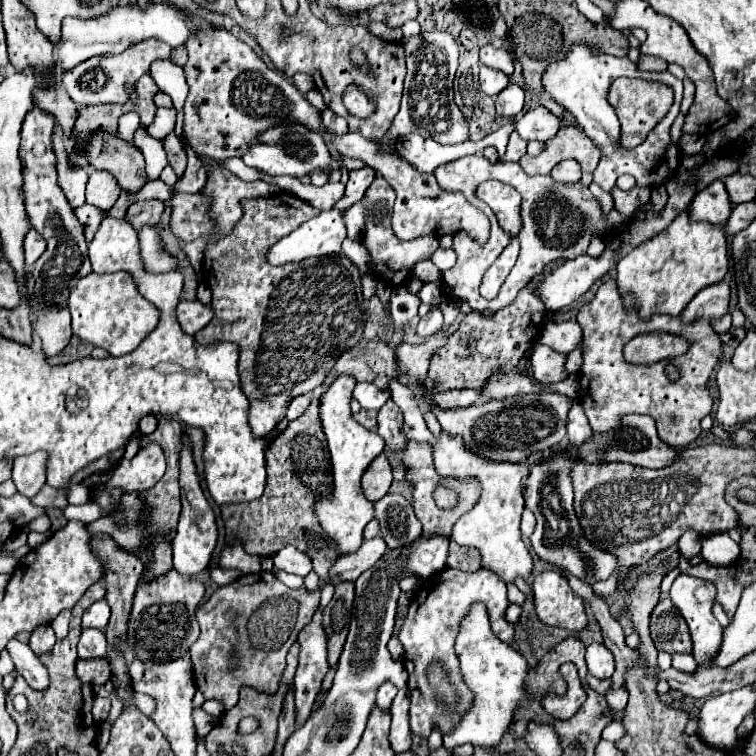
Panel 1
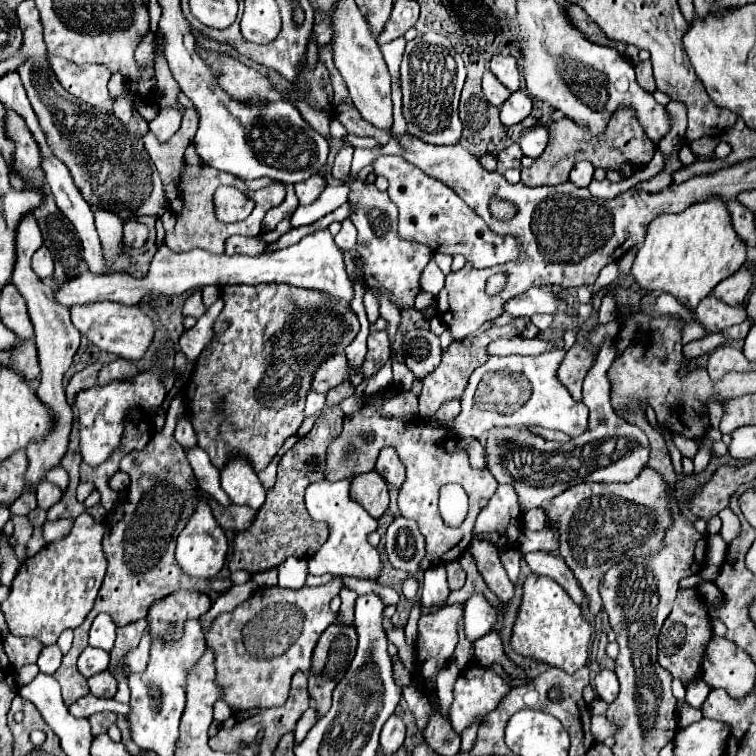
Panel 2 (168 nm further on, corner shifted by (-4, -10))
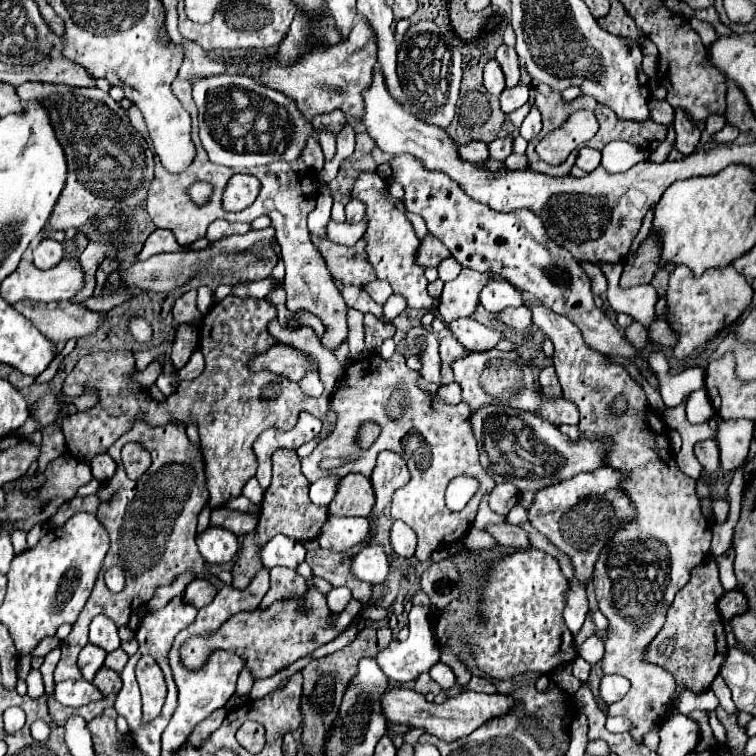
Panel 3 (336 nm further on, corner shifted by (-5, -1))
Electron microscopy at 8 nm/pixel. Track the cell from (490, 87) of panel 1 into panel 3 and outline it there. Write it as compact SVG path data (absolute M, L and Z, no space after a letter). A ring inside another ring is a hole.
M491 59L485 65L485 73L483 73L483 85L491 95L501 95L501 91L505 89L505 75L501 71L501 67L497 65L495 59Z

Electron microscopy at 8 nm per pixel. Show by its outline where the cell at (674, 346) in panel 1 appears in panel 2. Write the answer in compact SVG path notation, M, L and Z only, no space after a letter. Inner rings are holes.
M678 314L674 315L673 317L680 318L683 321L683 327L682 327L683 345L688 344L695 340L702 339L707 335L707 332L704 330L704 328L702 328L697 322L685 321Z

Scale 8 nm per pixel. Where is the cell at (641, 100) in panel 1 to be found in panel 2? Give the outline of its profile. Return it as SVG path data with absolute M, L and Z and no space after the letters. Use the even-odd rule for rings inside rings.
M618 110L602 136L590 136L588 128L578 126L574 120L566 116L550 122L548 134L550 140L546 150L534 160L530 168L522 168L522 182L526 182L526 186L562 184L568 180L568 174L574 164L580 160L590 160L594 168L610 170L610 168L618 168L624 162L630 162L634 166L646 166L656 154L656 144L650 138L646 138L646 132L642 130L642 126L638 124L638 120L630 110Z

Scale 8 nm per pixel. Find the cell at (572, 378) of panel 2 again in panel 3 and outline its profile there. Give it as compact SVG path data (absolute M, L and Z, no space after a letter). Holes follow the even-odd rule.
M531 305L531 311L533 311L533 323L555 345L553 361L555 361L555 371L557 371L559 383L563 387L565 397L571 399L581 411L579 431L583 435L587 435L589 439L611 437L615 441L615 445L609 453L607 465L615 467L619 471L631 473L629 477L625 477L621 481L621 487L631 497L633 505L637 507L637 519L633 523L621 527L619 533L615 533L611 537L611 541L607 543L607 547L601 551L601 555L595 563L595 571L593 571L593 585L595 585L599 609L609 619L609 627L607 627L609 635L603 639L605 641L605 655L601 661L603 673L617 673L631 681L629 693L621 701L609 705L607 717L629 719L631 721L631 729L629 729L631 737L637 743L643 743L645 733L649 733L655 727L661 727L667 721L669 703L675 693L675 679L671 677L671 673L663 671L661 665L649 665L649 661L645 661L647 645L661 631L661 627L665 623L667 609L671 607L675 593L689 581L691 569L695 569L695 565L701 565L701 561L705 561L705 557L709 555L711 525L701 515L699 497L695 493L695 479L687 477L677 467L675 455L671 453L671 445L669 445L669 437L667 437L667 425L665 425L663 417L651 409L641 385L631 379L631 375L627 373L627 369L621 363L615 363L615 361L611 361L611 357L591 349L583 341L579 327L573 325L567 317L557 315L543 305ZM619 397L625 397L625 401L627 401L627 407L623 413L617 413L613 409L613 403Z

